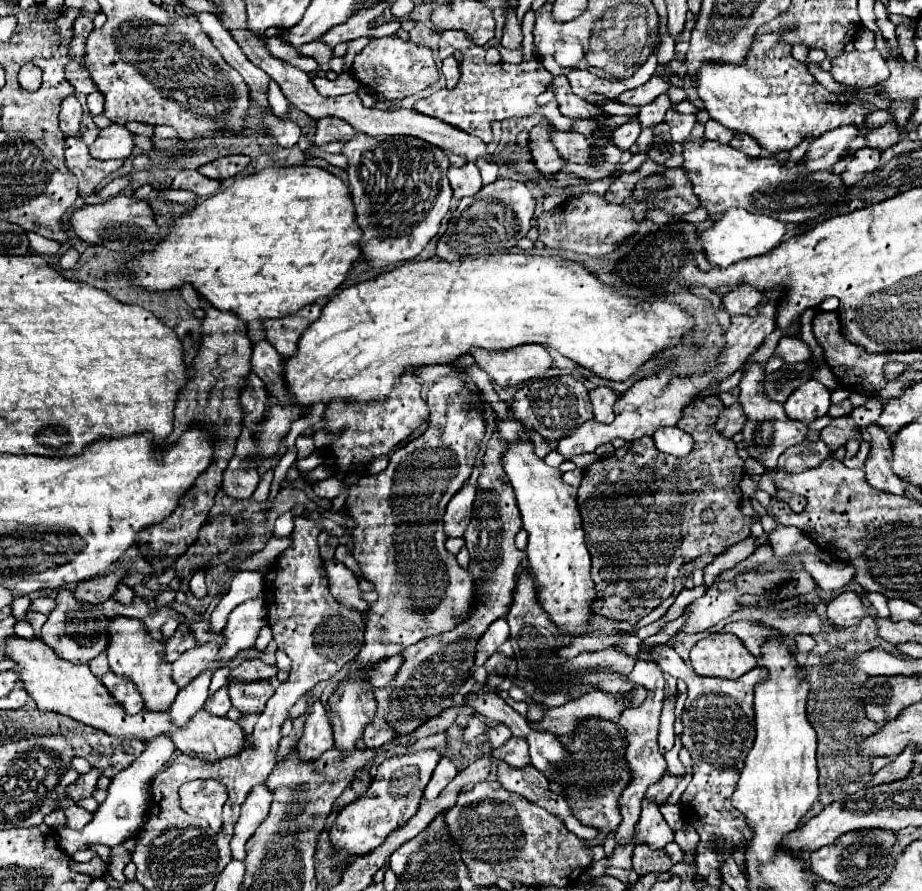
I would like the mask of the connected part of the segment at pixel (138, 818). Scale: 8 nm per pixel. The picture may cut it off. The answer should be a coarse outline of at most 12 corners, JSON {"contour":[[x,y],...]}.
{"contour":[[166,734],[112,778],[108,798],[80,830],[64,826],[72,856],[92,844],[114,848],[146,820],[152,778],[176,746]]}

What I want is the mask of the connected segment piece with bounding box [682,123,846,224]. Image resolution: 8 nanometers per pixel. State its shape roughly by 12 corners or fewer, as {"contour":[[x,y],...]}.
{"contour":[[696,123],[682,168],[712,220],[730,208],[804,224],[846,184],[802,160],[750,158]]}

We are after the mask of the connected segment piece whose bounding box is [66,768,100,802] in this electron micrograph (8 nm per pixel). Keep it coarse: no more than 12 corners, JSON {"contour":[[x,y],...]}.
{"contour":[[92,768],[78,782],[66,788],[74,802],[92,796],[100,770]]}

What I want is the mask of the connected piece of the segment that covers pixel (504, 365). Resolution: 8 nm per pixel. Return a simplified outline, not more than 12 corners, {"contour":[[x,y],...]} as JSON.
{"contour":[[544,344],[470,354],[498,386],[518,386],[552,368]]}

